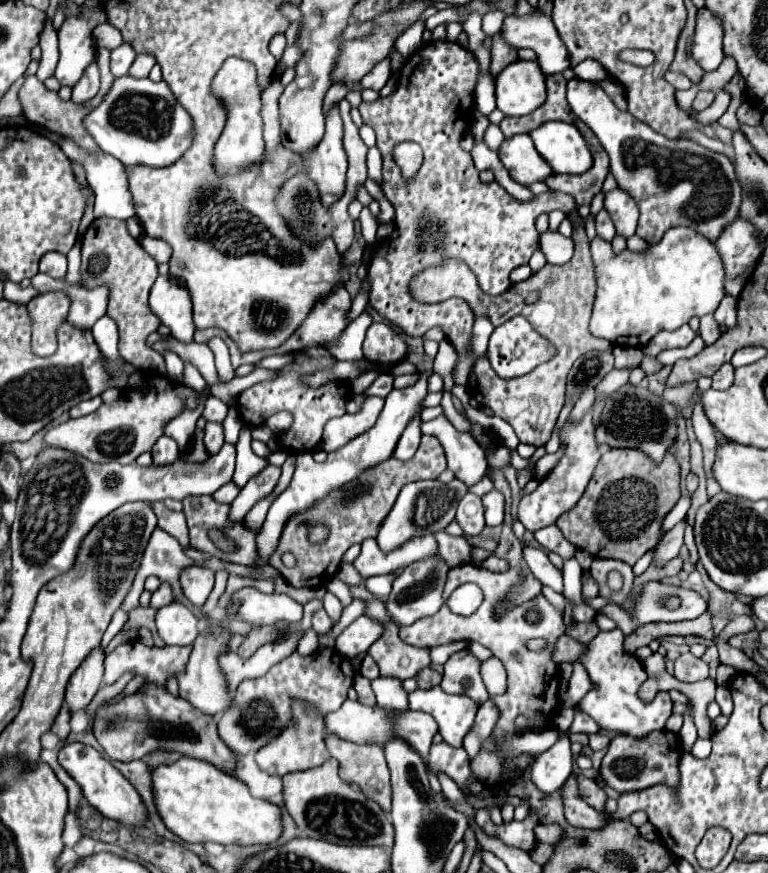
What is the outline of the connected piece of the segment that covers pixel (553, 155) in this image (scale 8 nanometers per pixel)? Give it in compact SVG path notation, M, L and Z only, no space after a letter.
M545 122L545 126L531 130L529 136L555 174L583 174L591 168L591 152L573 124Z

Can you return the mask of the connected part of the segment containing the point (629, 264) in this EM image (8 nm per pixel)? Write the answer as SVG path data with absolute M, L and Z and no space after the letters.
M677 226L667 230L659 244L649 246L643 252L634 253L628 248L615 254L611 242L595 236L591 240L591 258L595 264L597 296L593 304L589 330L597 338L605 338L611 344L619 346L645 346L659 330L675 330L687 324L693 316L701 318L705 314L713 314L723 300L723 266L719 262L719 254L715 246L699 236L699 232L689 230L685 226Z

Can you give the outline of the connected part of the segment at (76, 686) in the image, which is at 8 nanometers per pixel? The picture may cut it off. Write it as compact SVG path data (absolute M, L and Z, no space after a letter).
M99 646L73 672L67 686L67 696L65 696L65 704L69 706L71 712L85 708L93 700L103 680L103 660L105 660L105 650Z

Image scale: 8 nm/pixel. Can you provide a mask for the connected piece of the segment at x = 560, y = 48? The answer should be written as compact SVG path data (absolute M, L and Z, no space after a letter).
M541 10L529 16L507 16L503 20L501 36L513 48L531 48L537 52L537 62L543 74L559 74L571 68L567 48L559 38L553 20Z

